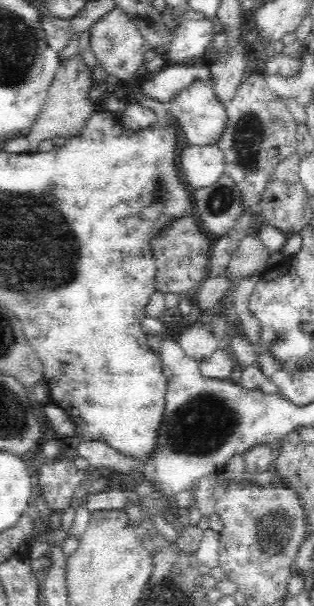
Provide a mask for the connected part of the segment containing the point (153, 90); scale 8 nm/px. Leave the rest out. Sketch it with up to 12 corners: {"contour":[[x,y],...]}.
{"contour":[[173,64],[141,85],[142,97],[167,103],[195,78],[210,84],[208,65]]}

